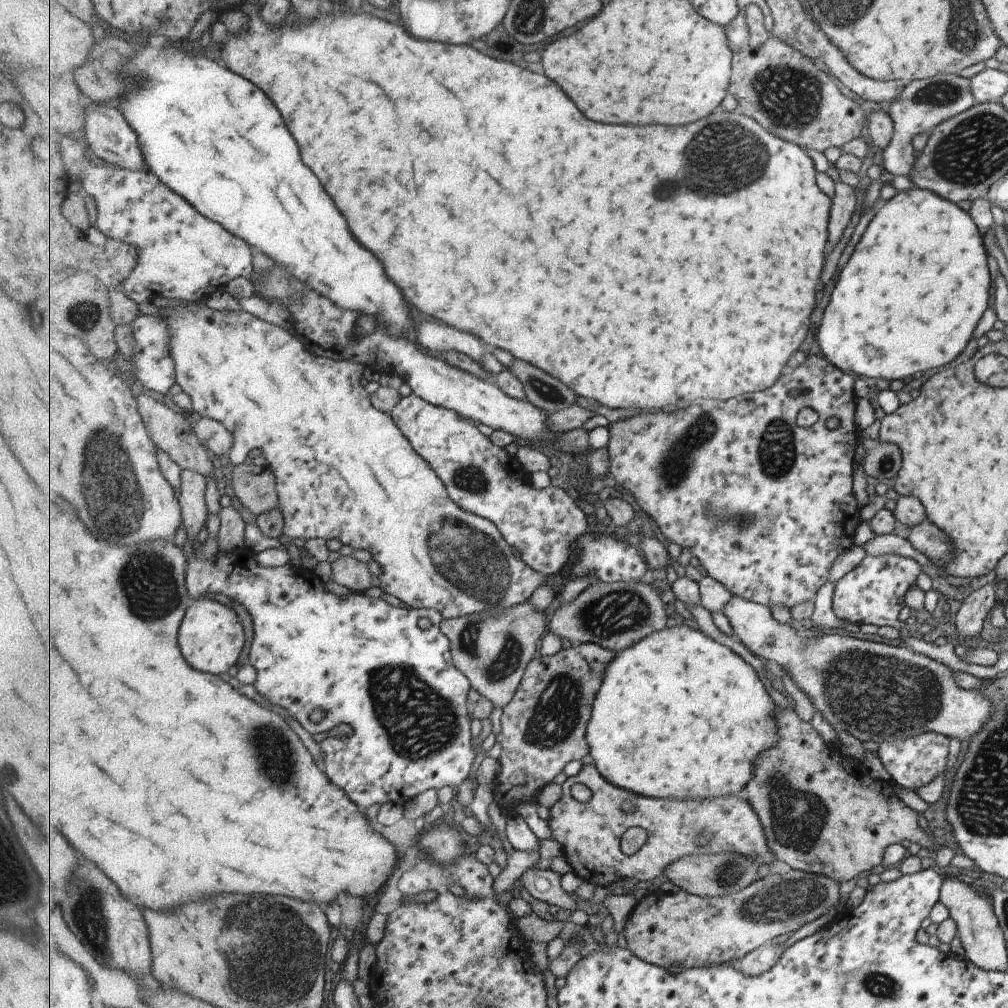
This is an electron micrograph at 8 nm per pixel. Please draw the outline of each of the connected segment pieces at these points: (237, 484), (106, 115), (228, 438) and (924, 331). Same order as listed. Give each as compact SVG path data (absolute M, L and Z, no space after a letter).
M254 464L237 465L233 486L240 502L256 516L279 508L279 492L274 472Z
M89 101L87 104L87 138L95 154L106 164L133 171L149 169L139 132L118 106L98 105Z
M202 416L193 427L213 454L230 454L235 445L235 434L222 421Z
M914 186L883 202L830 294L817 333L824 356L844 372L889 381L952 362L988 308L991 280L982 238L968 212L931 190Z

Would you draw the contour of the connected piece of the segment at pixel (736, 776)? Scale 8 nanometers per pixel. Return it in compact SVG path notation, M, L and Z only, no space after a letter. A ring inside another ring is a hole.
M683 624L655 632L640 644L618 654L605 675L603 689L595 702L595 714L587 737L592 745L594 763L599 766L600 772L610 782L616 783L622 788L657 799L719 799L720 797L737 796L742 790L746 790L755 780L759 757L765 751L774 749L781 741L781 726L777 721L776 712L776 700L772 698L766 684L762 682L762 678L758 676L756 668L750 662L746 662L732 648L716 642L714 638L710 638L700 629L695 630L692 626Z

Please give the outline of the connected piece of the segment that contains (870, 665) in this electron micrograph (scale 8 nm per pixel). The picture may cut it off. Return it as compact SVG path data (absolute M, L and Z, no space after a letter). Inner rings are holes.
M738 595L728 602L724 613L731 620L737 639L764 662L773 660L790 673L834 730L844 730L862 742L880 744L882 741L905 739L928 731L946 735L950 739L971 740L995 714L995 704L984 690L995 682L994 679L980 679L982 684L979 689L965 689L960 681L955 680L954 671L934 659L907 650L905 646L890 648L890 644L876 644L854 636L823 633L810 636L809 631L796 632L794 626L778 622L771 607Z

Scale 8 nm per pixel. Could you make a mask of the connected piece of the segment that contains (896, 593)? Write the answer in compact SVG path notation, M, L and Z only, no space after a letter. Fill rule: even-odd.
M898 555L870 556L836 582L836 591L832 599L832 610L838 620L856 624L877 624L893 626L896 630L909 628L900 621L898 614L904 604L904 595L921 573L921 565L915 560L905 559Z

